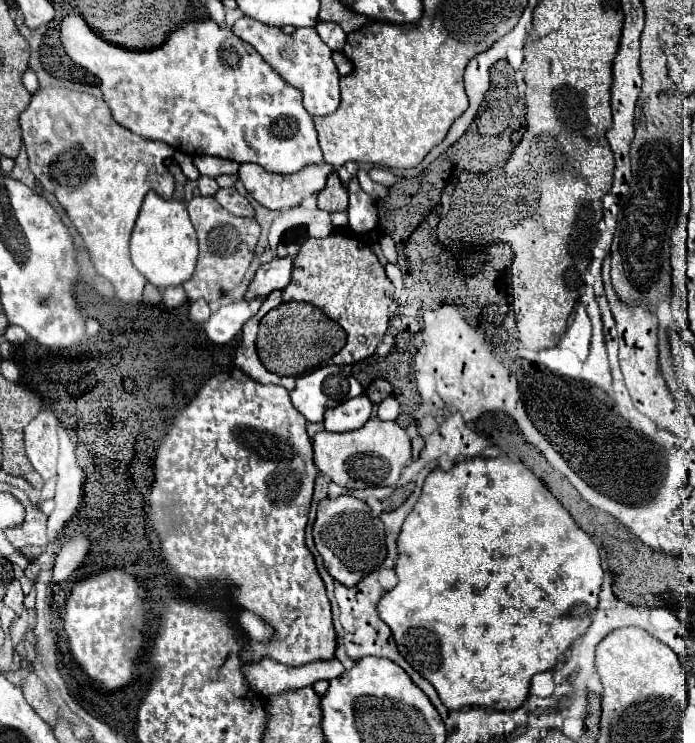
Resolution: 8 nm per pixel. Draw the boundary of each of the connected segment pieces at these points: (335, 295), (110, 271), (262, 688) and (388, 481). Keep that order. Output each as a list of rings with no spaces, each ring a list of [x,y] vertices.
[[[345,234],[329,238],[307,238],[293,260],[293,276],[289,286],[271,292],[259,310],[259,318],[283,302],[309,302],[321,308],[329,318],[339,322],[347,332],[347,344],[328,363],[342,366],[358,363],[371,356],[385,336],[389,322],[389,304],[393,302],[393,284],[373,250],[361,240]]]
[[[43,88],[33,94],[29,108],[21,114],[21,130],[23,130],[23,144],[29,154],[29,168],[33,176],[59,200],[65,208],[69,220],[81,234],[85,248],[89,252],[89,260],[97,274],[107,278],[115,294],[121,302],[141,300],[143,288],[147,284],[145,276],[135,270],[129,258],[129,236],[133,224],[137,220],[139,208],[143,198],[149,190],[157,192],[161,198],[171,200],[175,190],[175,180],[171,172],[165,168],[163,160],[173,156],[173,148],[165,142],[151,142],[145,140],[121,124],[117,124],[109,112],[109,106],[91,94],[75,92],[67,88]]]
[[[337,658],[327,662],[311,662],[300,667],[277,664],[275,660],[261,660],[243,666],[247,686],[263,696],[312,686],[319,680],[333,680],[341,672],[345,670]]]
[[[369,420],[353,432],[319,432],[313,438],[315,464],[335,484],[343,488],[371,488],[371,486],[395,486],[401,470],[411,462],[411,438],[397,422]]]

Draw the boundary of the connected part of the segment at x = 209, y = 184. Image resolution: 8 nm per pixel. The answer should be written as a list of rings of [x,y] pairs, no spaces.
[[[201,176],[201,178],[197,180],[197,186],[199,186],[199,190],[201,190],[203,196],[215,196],[215,192],[219,190],[215,178],[209,178],[209,176]]]

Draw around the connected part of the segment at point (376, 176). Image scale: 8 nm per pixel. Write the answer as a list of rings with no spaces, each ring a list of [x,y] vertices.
[[[371,168],[369,170],[369,178],[373,182],[383,184],[383,186],[391,186],[391,182],[395,182],[395,176],[389,170],[385,170],[385,168]]]

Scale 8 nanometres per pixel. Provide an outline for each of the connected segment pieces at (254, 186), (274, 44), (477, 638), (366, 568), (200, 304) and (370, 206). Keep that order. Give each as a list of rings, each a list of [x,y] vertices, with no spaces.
[[[327,162],[321,164],[313,164],[313,166],[305,166],[303,170],[295,172],[295,174],[273,174],[263,170],[259,164],[241,164],[239,166],[239,180],[245,184],[247,192],[265,208],[269,210],[281,210],[281,208],[293,208],[299,206],[303,198],[311,196],[311,194],[319,194],[325,188],[325,180],[327,176],[333,172],[333,166]]]
[[[249,16],[239,18],[231,32],[251,44],[259,56],[291,86],[301,90],[303,108],[311,116],[327,116],[339,106],[339,72],[331,60],[331,48],[319,38],[315,28],[297,28],[293,34],[285,34],[281,28],[261,24]]]
[[[509,456],[499,458],[469,458],[465,462],[455,464],[449,472],[433,470],[425,484],[423,494],[411,514],[407,516],[401,534],[397,538],[399,558],[397,558],[397,578],[399,584],[389,590],[379,600],[379,616],[391,628],[397,648],[401,656],[437,690],[441,702],[449,710],[461,710],[463,706],[483,706],[483,708],[497,708],[497,710],[517,710],[525,698],[529,696],[531,678],[537,672],[553,670],[559,662],[565,660],[565,652],[571,642],[581,636],[587,626],[591,624],[591,610],[597,608],[597,594],[603,584],[603,568],[599,558],[597,544],[575,524],[571,514],[559,504],[559,500],[545,488],[545,484],[523,464],[513,462]]]
[[[349,494],[319,502],[313,538],[317,552],[323,556],[327,572],[345,586],[355,586],[361,578],[379,568],[387,556],[383,522],[371,514],[371,508],[363,500],[357,500]]]
[[[205,300],[191,302],[191,306],[189,306],[189,320],[191,320],[191,322],[203,324],[203,322],[209,320],[209,316],[211,316],[211,310],[209,310],[209,306],[207,306]]]
[[[351,178],[347,184],[349,192],[349,226],[357,234],[371,232],[377,226],[377,208],[369,194],[365,194],[357,182],[357,178]]]

